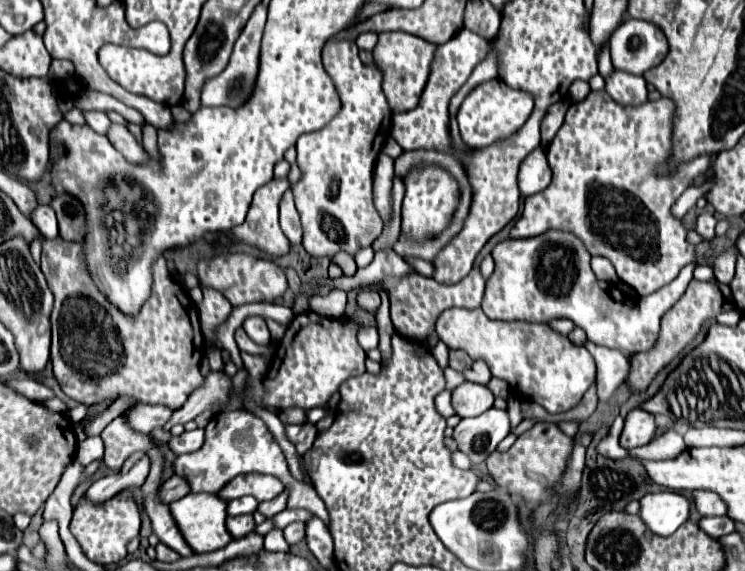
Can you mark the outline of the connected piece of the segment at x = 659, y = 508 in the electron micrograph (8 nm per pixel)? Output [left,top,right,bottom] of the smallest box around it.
[640,490,690,536]

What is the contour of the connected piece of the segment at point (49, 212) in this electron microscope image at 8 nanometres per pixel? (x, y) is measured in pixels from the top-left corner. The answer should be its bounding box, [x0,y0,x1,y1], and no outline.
[30,206,58,240]

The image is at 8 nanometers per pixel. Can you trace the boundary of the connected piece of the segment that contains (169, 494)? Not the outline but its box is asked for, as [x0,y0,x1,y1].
[160,476,190,504]

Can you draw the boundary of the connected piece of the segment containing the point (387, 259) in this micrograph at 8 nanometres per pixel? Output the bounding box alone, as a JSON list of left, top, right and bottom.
[326,250,416,292]

